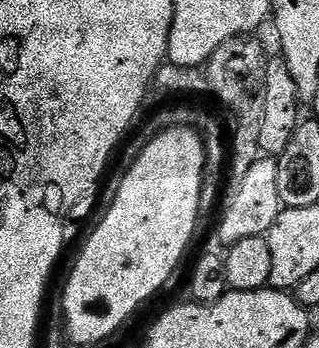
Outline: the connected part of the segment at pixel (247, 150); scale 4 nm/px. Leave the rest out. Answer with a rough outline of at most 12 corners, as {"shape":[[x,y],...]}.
{"shape":[[258,37],[230,39],[199,67],[167,61],[153,86],[215,95],[234,110],[228,187],[260,157],[267,62]]}

